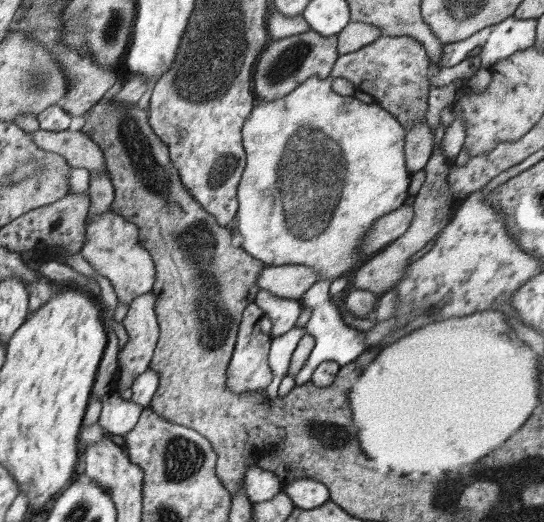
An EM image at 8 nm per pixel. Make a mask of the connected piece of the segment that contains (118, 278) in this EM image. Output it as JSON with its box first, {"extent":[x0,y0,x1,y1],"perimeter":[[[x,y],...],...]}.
{"extent":[82,210,156,304],"perimeter":[[[111,210],[101,216],[87,217],[85,232],[82,255],[96,272],[110,280],[119,302],[131,304],[137,296],[152,292],[156,282],[156,266],[149,251],[139,243],[137,225]]]}

